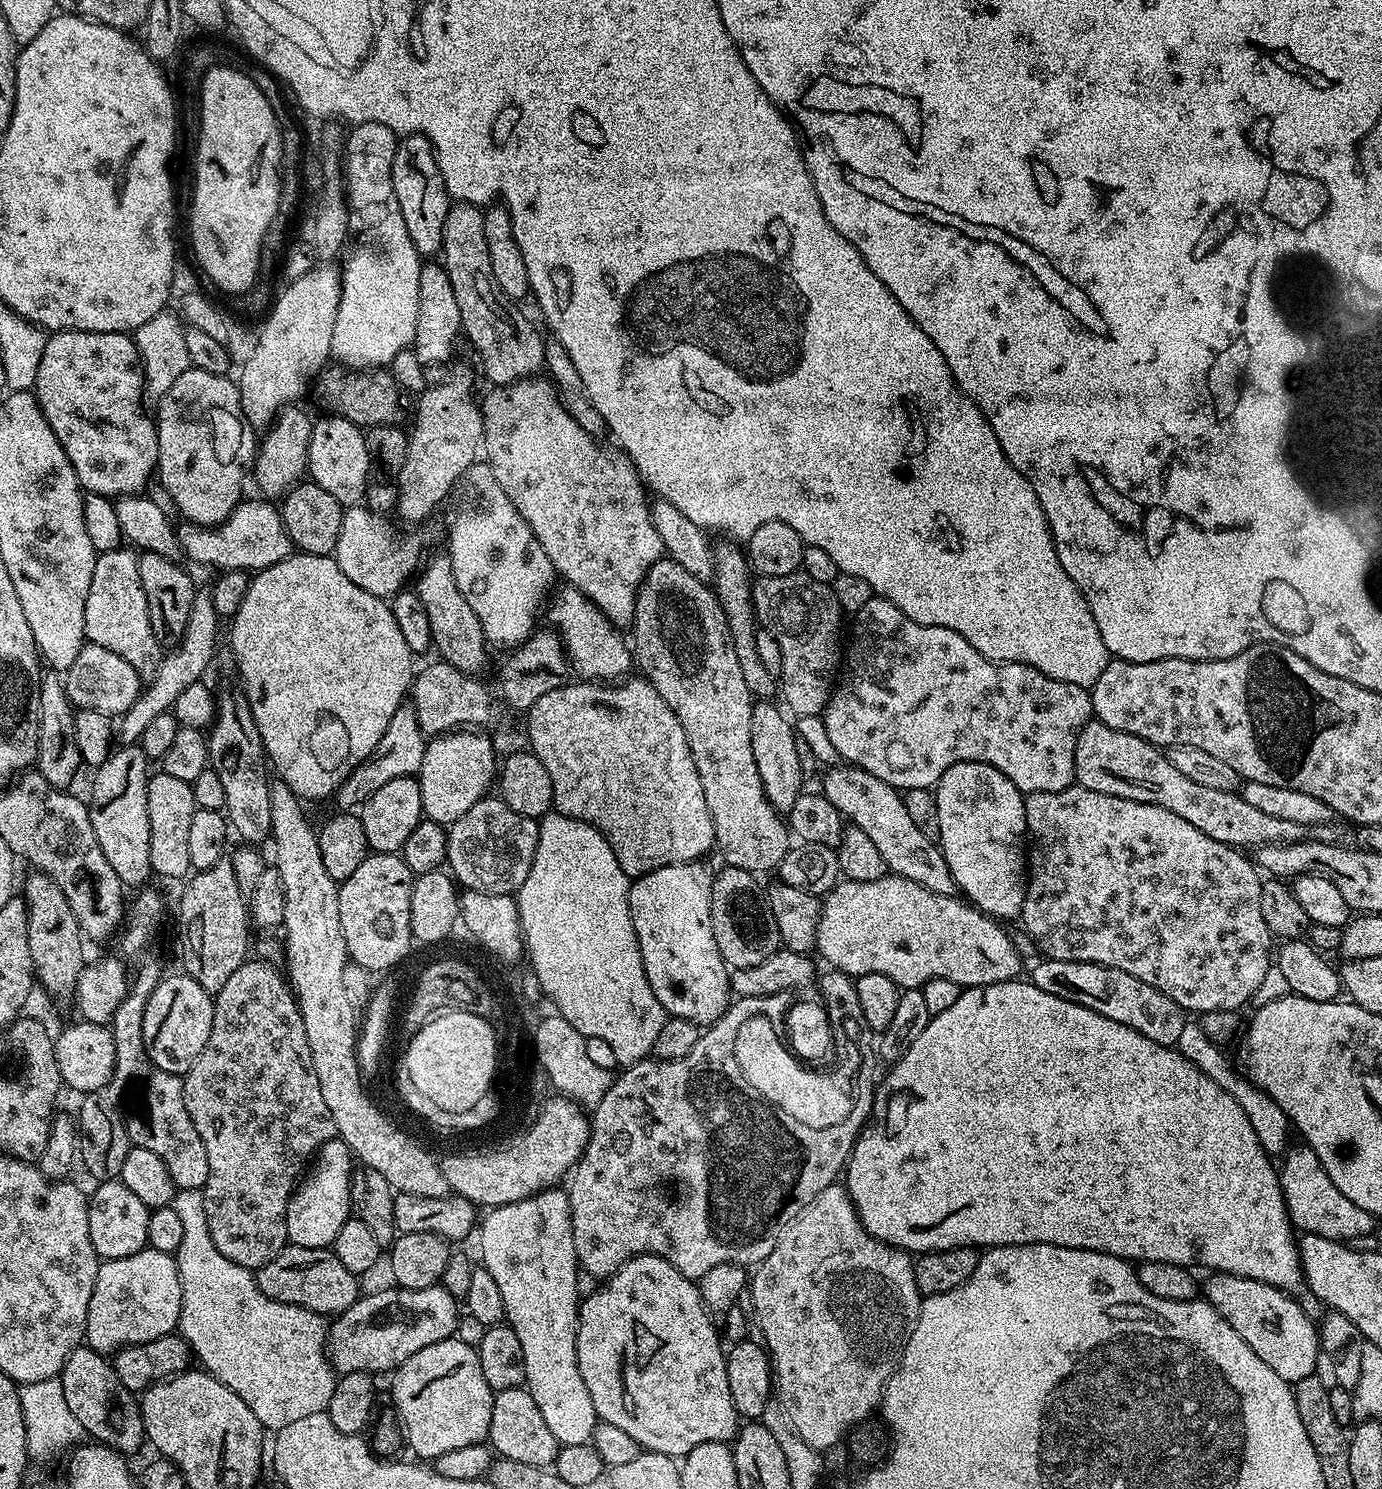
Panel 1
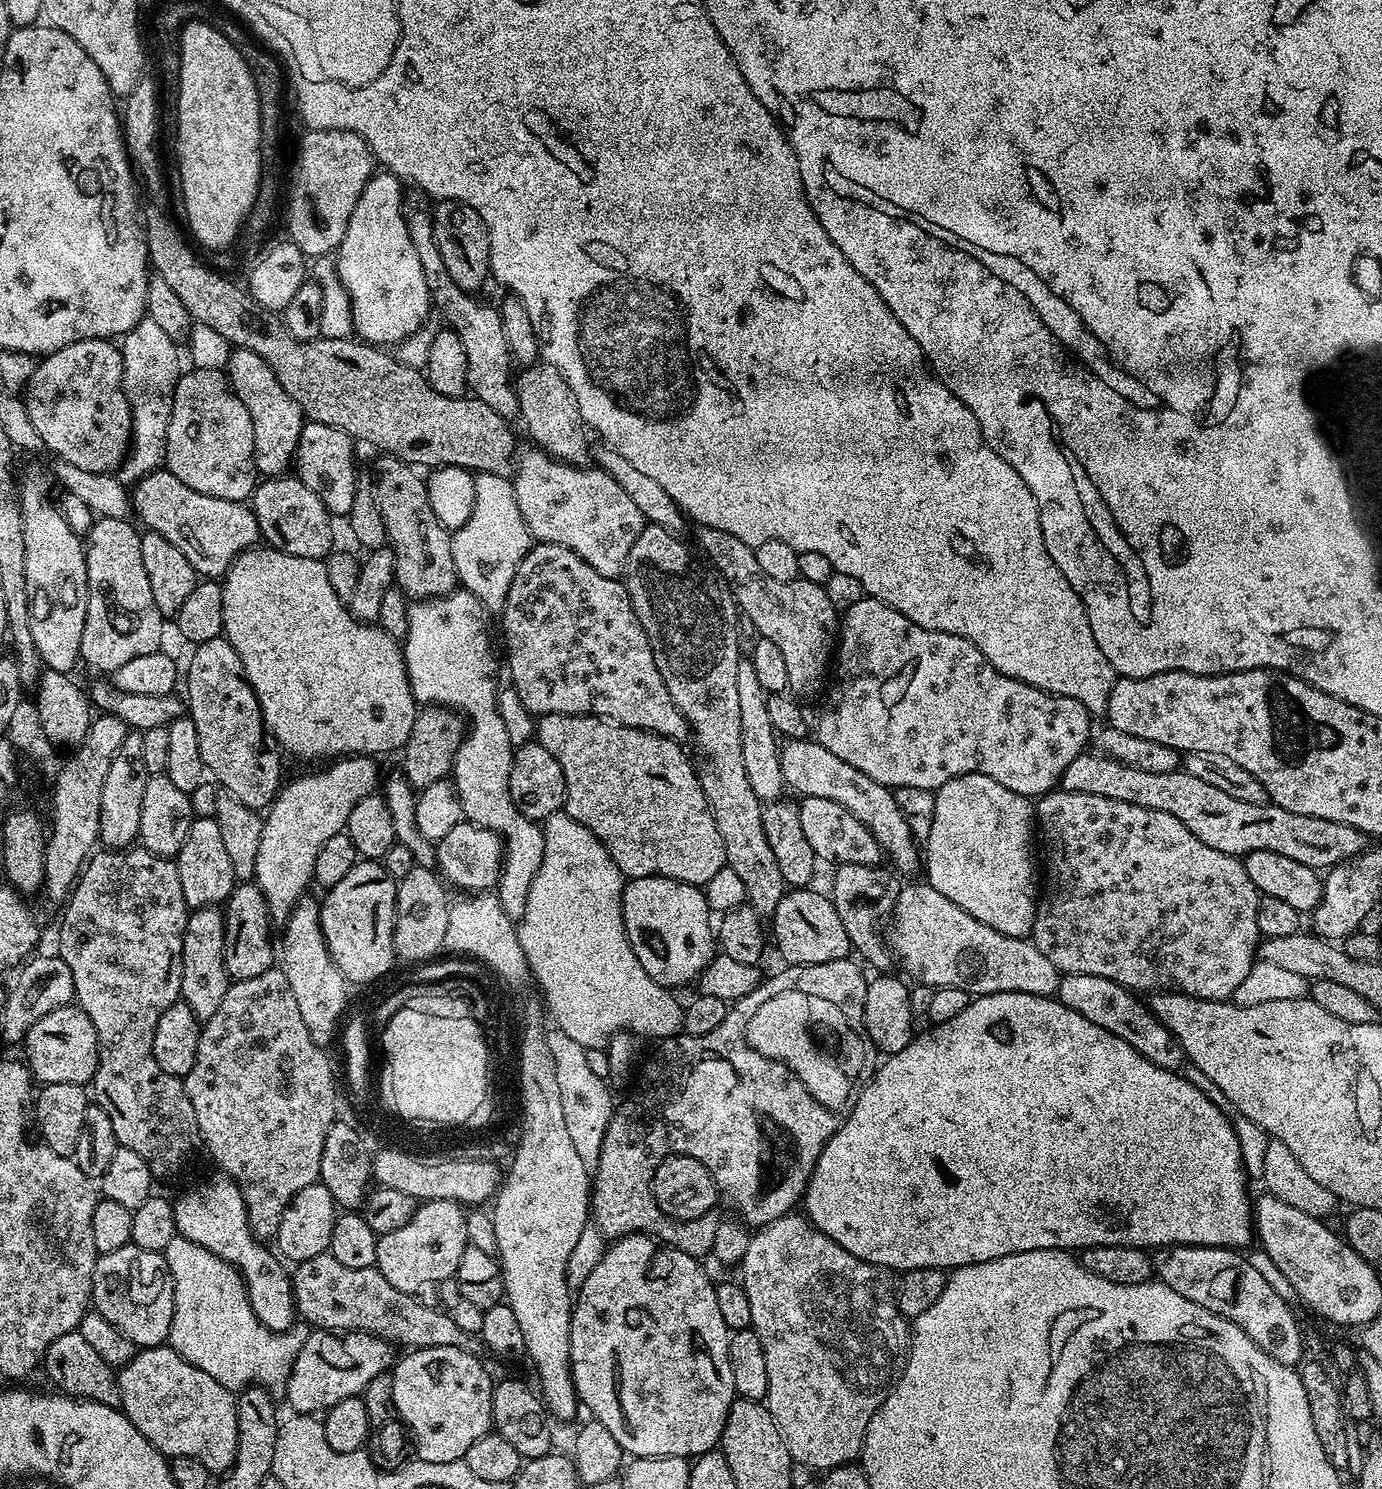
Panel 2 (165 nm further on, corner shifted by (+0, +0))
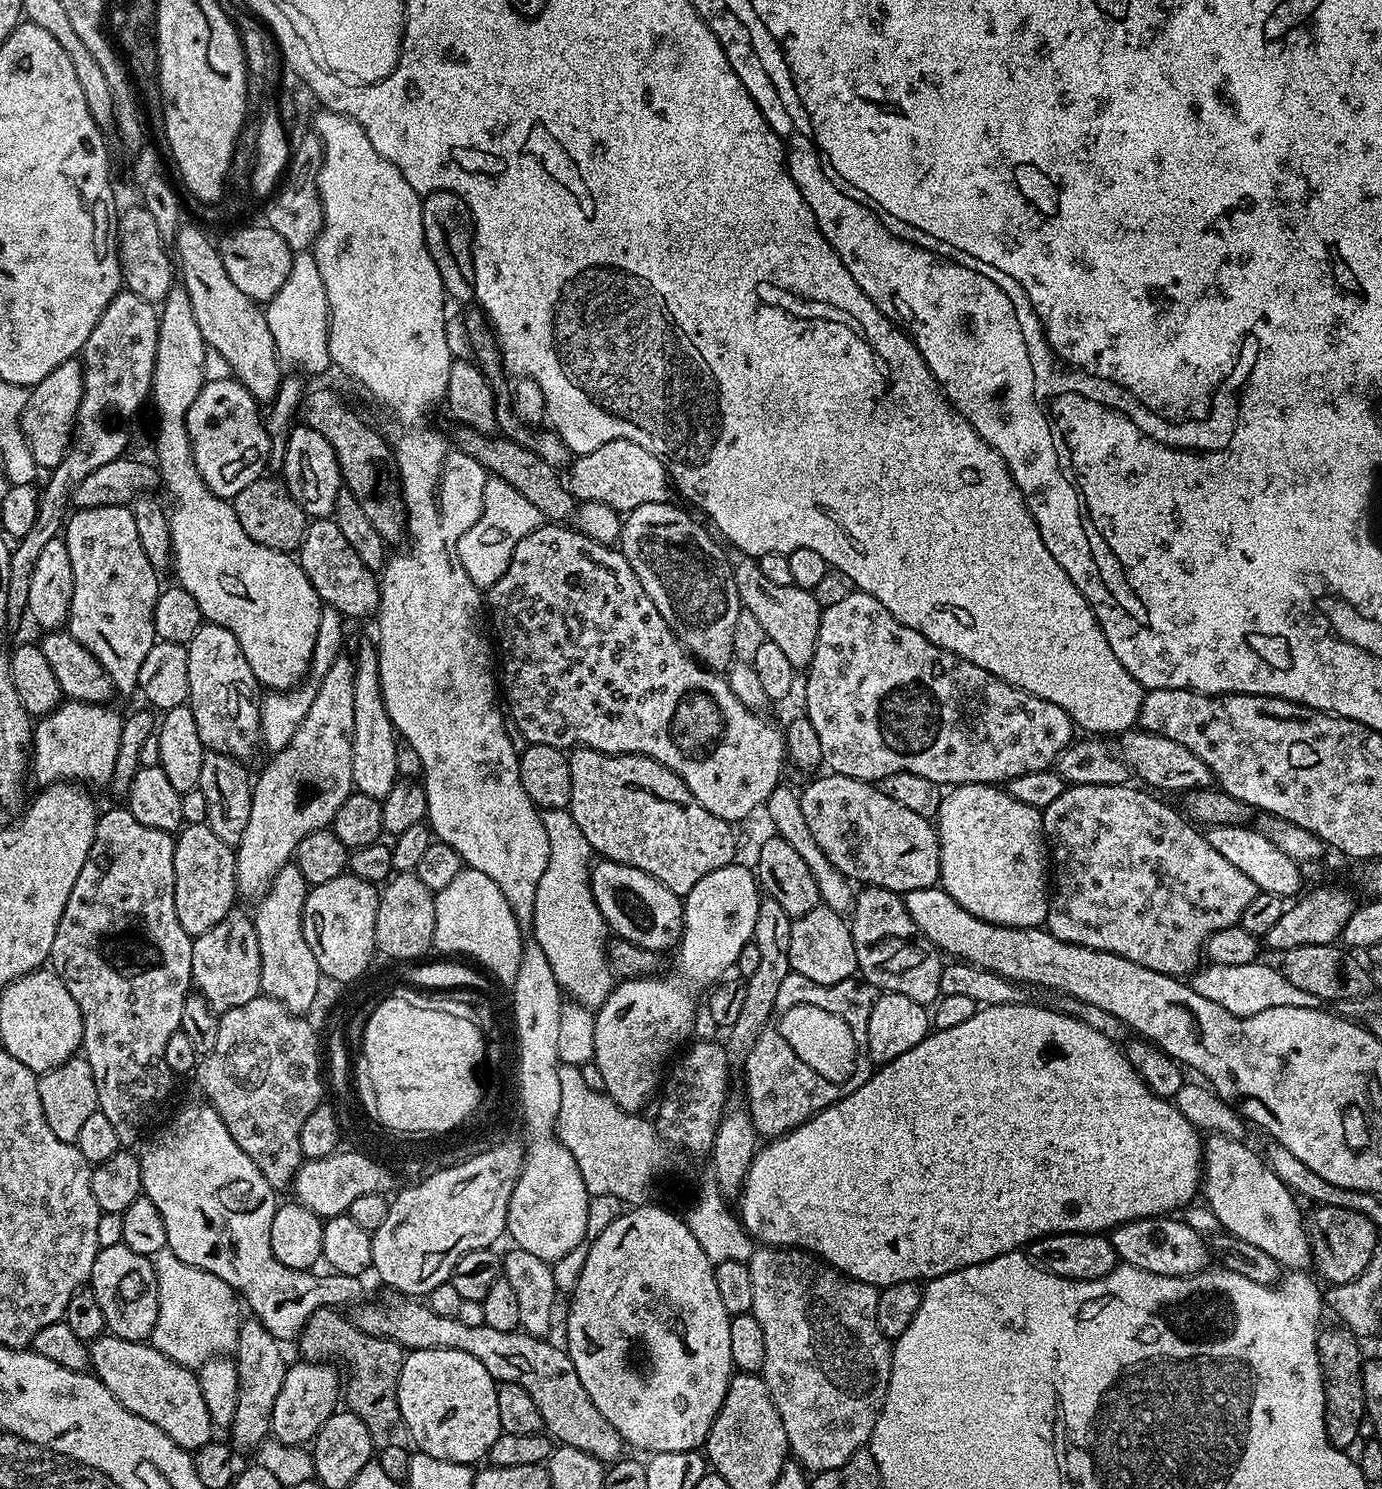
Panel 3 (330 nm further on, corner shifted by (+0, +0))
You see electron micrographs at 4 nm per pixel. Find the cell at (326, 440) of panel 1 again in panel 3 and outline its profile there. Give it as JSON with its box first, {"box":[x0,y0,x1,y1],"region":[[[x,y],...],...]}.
{"box":[282,426,342,518],"region":[[[296,426],[291,429],[286,442],[282,479],[309,518],[331,517],[334,498],[338,498],[338,490],[342,486],[342,477],[338,458],[334,454],[334,446],[330,446],[330,442],[326,442],[326,438],[318,434],[318,430],[307,426]]]}

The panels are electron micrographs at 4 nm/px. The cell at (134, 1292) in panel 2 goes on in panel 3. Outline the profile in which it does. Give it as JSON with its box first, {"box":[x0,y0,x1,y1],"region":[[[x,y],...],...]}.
{"box":[90,1242,158,1342],"region":[[[123,1242],[101,1248],[96,1255],[90,1291],[102,1306],[107,1331],[123,1340],[144,1342],[158,1322],[158,1278],[155,1263],[142,1254],[134,1254]]]}

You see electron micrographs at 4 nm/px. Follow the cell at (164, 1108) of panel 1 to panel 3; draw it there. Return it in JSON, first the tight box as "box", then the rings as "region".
{"box":[50,807,193,1146],"region":[[[127,807],[112,808],[109,812],[101,811],[99,813],[96,829],[94,830],[94,842],[90,846],[90,854],[86,858],[86,866],[82,866],[82,874],[78,874],[78,882],[74,882],[74,890],[70,890],[70,898],[66,902],[66,910],[62,910],[62,918],[58,922],[58,930],[54,934],[54,946],[50,957],[51,967],[57,976],[62,978],[62,982],[66,986],[66,990],[70,990],[70,998],[74,998],[74,1002],[78,1002],[78,1010],[82,1014],[82,1026],[84,1027],[84,1042],[82,1045],[82,1055],[84,1059],[90,1062],[90,1070],[94,1070],[94,1082],[98,1090],[98,1110],[102,1114],[106,1114],[106,1119],[114,1125],[114,1131],[118,1133],[121,1145],[132,1146],[132,1143],[141,1139],[140,1131],[144,1128],[144,1123],[151,1118],[156,1112],[156,1107],[167,1098],[172,1092],[172,1080],[174,1081],[174,1073],[170,1070],[170,1066],[166,1066],[166,1042],[170,1042],[170,1034],[180,1031],[180,1023],[182,1022],[182,1006],[186,1002],[186,998],[190,994],[193,987],[192,982],[192,942],[193,937],[186,934],[186,930],[182,930],[182,922],[178,922],[178,914],[174,910],[174,846],[176,841],[173,833],[163,832],[162,830],[154,830],[154,826],[142,826],[142,822],[138,822],[138,818],[134,818],[134,814],[128,812]]]}

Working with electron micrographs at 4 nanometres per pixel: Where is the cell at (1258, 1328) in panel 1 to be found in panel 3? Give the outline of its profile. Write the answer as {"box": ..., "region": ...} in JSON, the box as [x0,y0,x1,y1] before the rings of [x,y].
{"box":[1110,1216,1210,1276],"region":[[[1154,1216],[1150,1220],[1131,1220],[1111,1229],[1110,1239],[1117,1257],[1131,1268],[1146,1270],[1150,1274],[1163,1276],[1193,1276],[1196,1272],[1203,1272],[1210,1264],[1210,1248],[1205,1237],[1195,1232],[1182,1218],[1168,1216]]]}

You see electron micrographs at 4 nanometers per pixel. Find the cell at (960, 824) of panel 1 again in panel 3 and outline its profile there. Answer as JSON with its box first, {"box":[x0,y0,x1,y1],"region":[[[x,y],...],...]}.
{"box":[934,784,1050,928],"region":[[[958,784],[944,792],[938,814],[934,818],[936,833],[940,839],[940,878],[939,887],[943,888],[962,910],[974,914],[974,918],[982,918],[998,926],[1011,928],[1039,928],[1047,921],[1048,902],[1050,899],[1050,853],[1044,839],[1044,817],[1041,809],[1026,806],[1026,802],[1018,802],[1003,787],[994,784]]]}

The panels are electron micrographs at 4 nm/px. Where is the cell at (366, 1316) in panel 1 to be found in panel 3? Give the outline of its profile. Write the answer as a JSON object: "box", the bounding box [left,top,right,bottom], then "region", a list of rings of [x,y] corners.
{"box":[271,1362,342,1445],"region":[[[300,1362],[287,1369],[274,1402],[271,1435],[283,1444],[307,1445],[316,1439],[318,1430],[332,1413],[337,1411],[342,1400],[342,1376],[336,1373],[335,1365],[328,1362]]]}

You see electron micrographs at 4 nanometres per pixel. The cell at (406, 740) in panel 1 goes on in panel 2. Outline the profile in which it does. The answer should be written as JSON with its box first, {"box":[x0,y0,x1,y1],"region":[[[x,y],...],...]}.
{"box":[254,754,382,921],"region":[[[352,754],[337,759],[322,772],[300,776],[281,787],[263,817],[264,825],[259,839],[259,849],[254,883],[266,898],[268,913],[273,921],[287,921],[294,906],[305,895],[308,884],[313,883],[314,862],[318,850],[326,846],[334,834],[348,827],[350,810],[362,802],[362,798],[373,795],[382,780],[380,768],[373,757]]]}

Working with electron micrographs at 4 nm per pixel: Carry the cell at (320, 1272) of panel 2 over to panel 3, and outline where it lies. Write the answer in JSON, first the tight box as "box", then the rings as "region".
{"box":[354,1298,626,1462],"region":[[[392,1298],[385,1304],[368,1304],[364,1302],[355,1309],[354,1323],[368,1335],[387,1337],[398,1343],[404,1350],[415,1350],[417,1348],[445,1348],[446,1350],[462,1350],[462,1354],[470,1354],[470,1358],[478,1358],[482,1366],[492,1375],[492,1379],[500,1384],[517,1384],[534,1398],[534,1406],[544,1419],[544,1427],[547,1435],[553,1441],[559,1442],[565,1448],[577,1448],[586,1450],[594,1458],[601,1462],[615,1462],[621,1459],[622,1450],[625,1451],[626,1445],[623,1438],[602,1418],[598,1406],[590,1402],[590,1394],[582,1386],[582,1378],[578,1378],[578,1370],[574,1370],[574,1362],[568,1357],[567,1351],[556,1344],[551,1344],[551,1339],[531,1336],[523,1330],[507,1332],[506,1330],[494,1330],[494,1326],[466,1326],[466,1322],[457,1320],[454,1316],[443,1316],[434,1314],[434,1310],[429,1308],[427,1303],[417,1302],[412,1298]]]}

